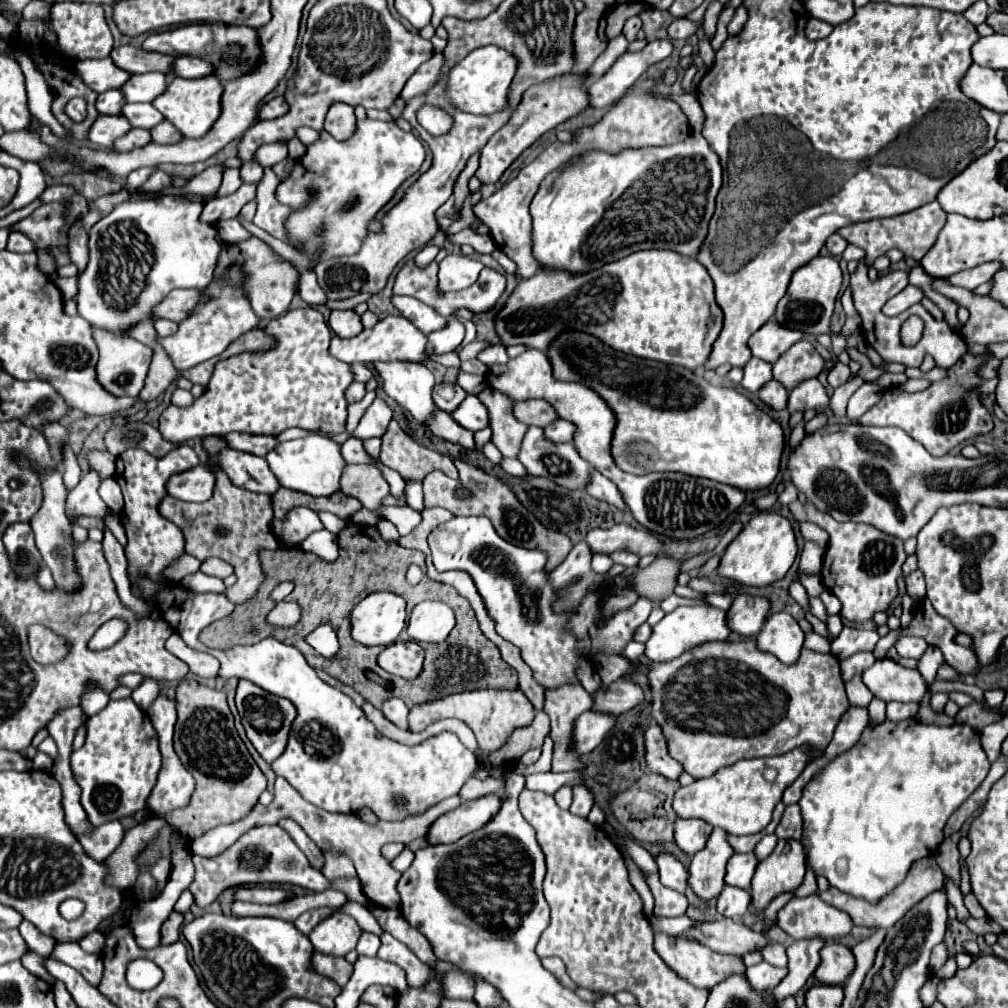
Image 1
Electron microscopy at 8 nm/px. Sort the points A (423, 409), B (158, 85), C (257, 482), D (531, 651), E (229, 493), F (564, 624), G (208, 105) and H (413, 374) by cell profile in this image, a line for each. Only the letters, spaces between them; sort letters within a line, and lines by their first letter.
A H
B
C
D F
E
G

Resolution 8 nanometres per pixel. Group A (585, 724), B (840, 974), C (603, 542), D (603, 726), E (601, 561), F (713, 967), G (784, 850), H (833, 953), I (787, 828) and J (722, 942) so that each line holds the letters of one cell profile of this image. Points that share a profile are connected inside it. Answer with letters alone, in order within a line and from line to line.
A D
B H
C
E
F
G
I
J

